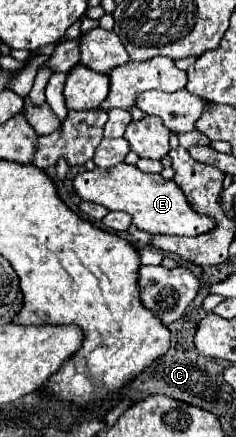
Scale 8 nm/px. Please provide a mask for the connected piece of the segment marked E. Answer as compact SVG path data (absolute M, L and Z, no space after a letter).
M118 163L112 169L100 169L78 173L74 179L76 193L94 203L102 203L110 211L126 211L132 215L132 225L152 235L202 235L216 227L216 221L208 215L200 215L190 209L186 195L174 181L162 179L162 175L150 175L140 171L136 165Z

